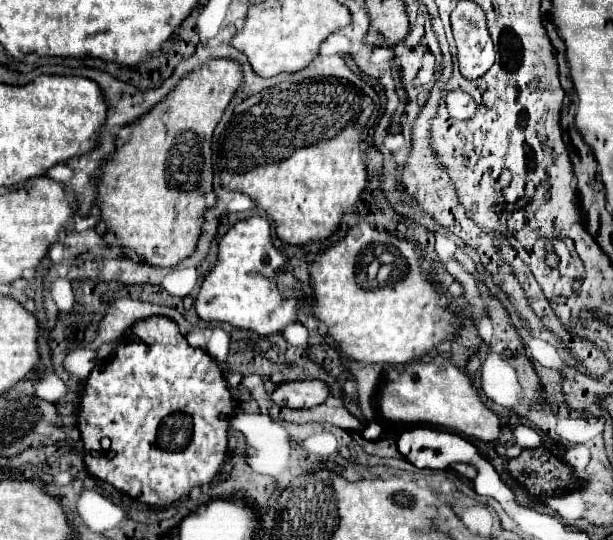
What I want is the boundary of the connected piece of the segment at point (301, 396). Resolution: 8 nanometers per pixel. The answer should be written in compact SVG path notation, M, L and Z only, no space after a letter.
M295 380L281 384L271 394L271 400L287 408L313 408L325 404L329 396L331 390L321 380Z

